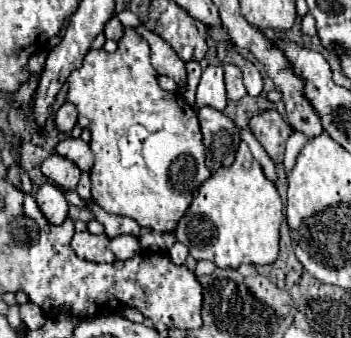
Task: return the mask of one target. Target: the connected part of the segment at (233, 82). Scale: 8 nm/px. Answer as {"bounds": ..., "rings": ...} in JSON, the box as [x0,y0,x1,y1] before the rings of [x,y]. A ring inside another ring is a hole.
{"bounds":[224,64,246,100],"rings":[[[224,64],[224,74],[226,74],[226,92],[228,100],[240,100],[246,96],[246,88],[242,84],[242,72],[234,64]]]}

